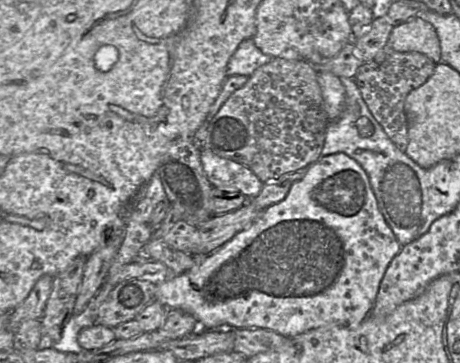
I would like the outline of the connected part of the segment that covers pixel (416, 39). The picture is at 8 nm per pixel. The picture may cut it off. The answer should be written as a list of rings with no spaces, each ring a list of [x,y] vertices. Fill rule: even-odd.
[[[414,17],[394,26],[387,44],[398,52],[419,52],[434,63],[441,61],[440,41],[434,27],[420,17]]]

